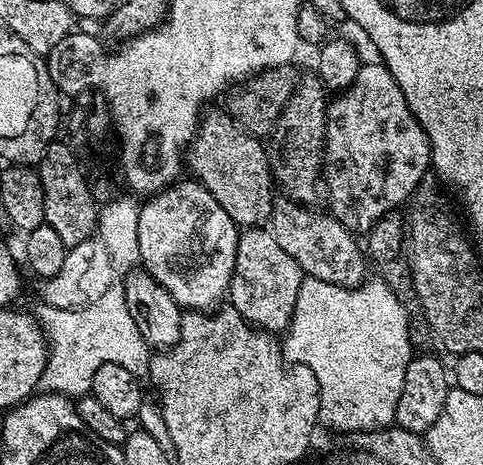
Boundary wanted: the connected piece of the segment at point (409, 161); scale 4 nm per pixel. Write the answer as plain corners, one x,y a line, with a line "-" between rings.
382,63
361,64
354,83
335,94
328,103
324,187
330,190
329,214
349,231
368,233
386,214
409,200
430,167
430,142
412,109
408,109
408,101
400,85
396,85
396,77

